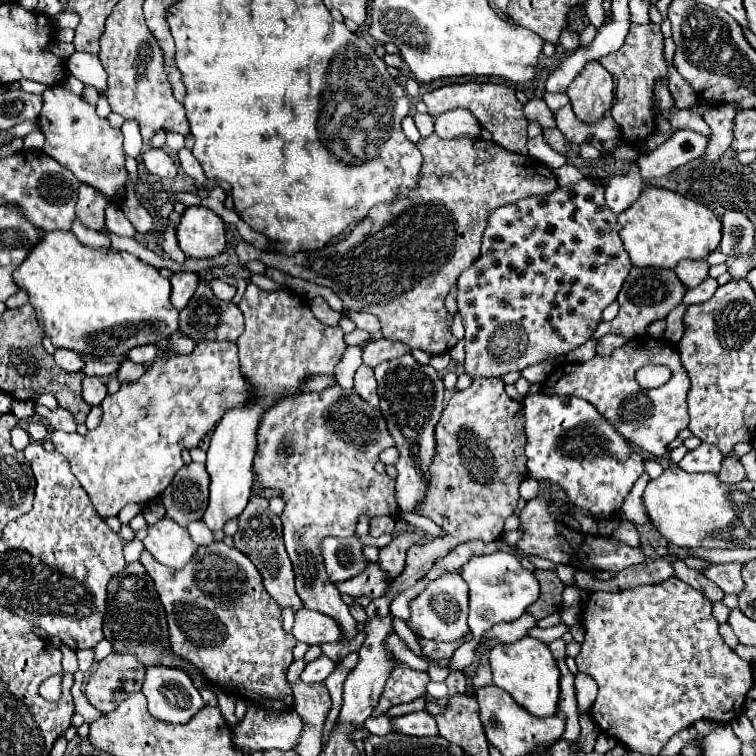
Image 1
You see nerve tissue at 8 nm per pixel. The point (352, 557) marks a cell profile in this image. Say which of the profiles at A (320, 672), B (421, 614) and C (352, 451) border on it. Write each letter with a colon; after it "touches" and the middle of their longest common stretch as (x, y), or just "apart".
A: apart
B: apart
C: touches (322, 555)

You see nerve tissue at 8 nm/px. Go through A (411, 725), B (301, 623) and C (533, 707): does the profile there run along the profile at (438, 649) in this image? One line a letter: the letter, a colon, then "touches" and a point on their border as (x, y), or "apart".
A: apart
B: apart
C: apart

